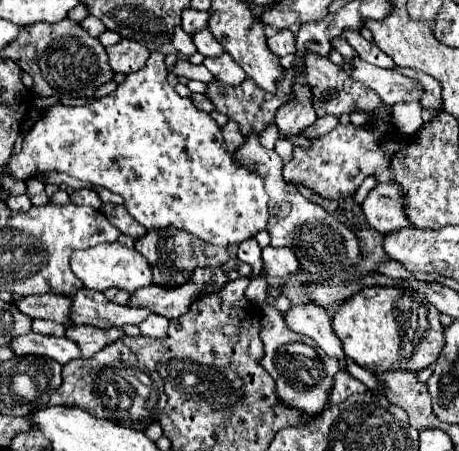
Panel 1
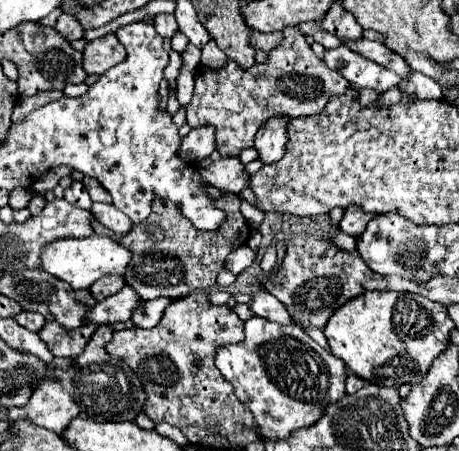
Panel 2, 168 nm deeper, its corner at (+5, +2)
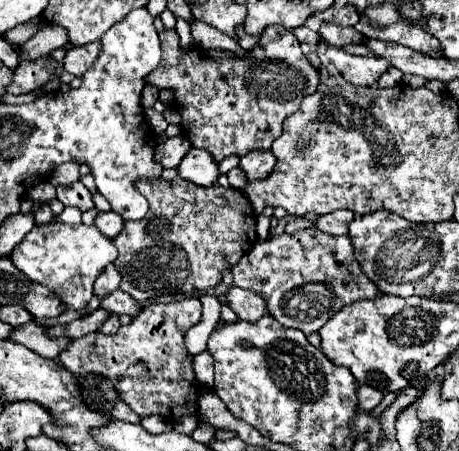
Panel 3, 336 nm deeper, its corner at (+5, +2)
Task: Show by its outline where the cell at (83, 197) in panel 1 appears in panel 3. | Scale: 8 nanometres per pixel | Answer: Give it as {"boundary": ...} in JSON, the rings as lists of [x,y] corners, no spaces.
{"boundary":[[[78,180],[70,186],[58,186],[56,188],[56,194],[58,194],[58,200],[64,204],[64,206],[74,206],[82,212],[94,208],[94,202],[92,202],[92,194],[88,192],[88,188]]]}

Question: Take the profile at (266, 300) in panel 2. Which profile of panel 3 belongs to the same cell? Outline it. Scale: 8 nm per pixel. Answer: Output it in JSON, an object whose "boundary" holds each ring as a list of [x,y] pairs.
{"boundary":[[[238,286],[228,288],[226,302],[240,320],[254,322],[254,320],[260,320],[264,314],[268,314],[266,302],[256,292],[250,292],[250,290],[244,290]]]}

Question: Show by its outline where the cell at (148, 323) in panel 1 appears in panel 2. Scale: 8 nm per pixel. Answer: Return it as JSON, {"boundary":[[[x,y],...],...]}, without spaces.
{"boundary":[[[156,298],[156,300],[150,300],[144,304],[142,310],[136,310],[134,316],[132,316],[132,322],[138,326],[138,328],[154,328],[158,326],[158,320],[162,320],[162,312],[172,304],[176,302],[178,298]]]}

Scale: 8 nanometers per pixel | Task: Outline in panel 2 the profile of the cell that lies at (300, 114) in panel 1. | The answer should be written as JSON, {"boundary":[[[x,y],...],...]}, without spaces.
{"boundary":[[[272,116],[256,134],[256,142],[254,148],[258,150],[258,158],[264,164],[272,164],[276,160],[282,158],[284,148],[288,144],[288,136],[286,136],[286,124],[290,122],[290,116],[286,118],[276,118]]]}

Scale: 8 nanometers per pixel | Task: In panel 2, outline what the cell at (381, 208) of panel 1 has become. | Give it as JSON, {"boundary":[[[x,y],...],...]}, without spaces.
{"boundary":[[[346,208],[344,212],[344,218],[340,222],[340,228],[342,232],[346,234],[352,234],[352,236],[362,236],[362,232],[366,230],[366,224],[370,218],[374,218],[376,214],[374,212],[362,212],[362,208]]]}

